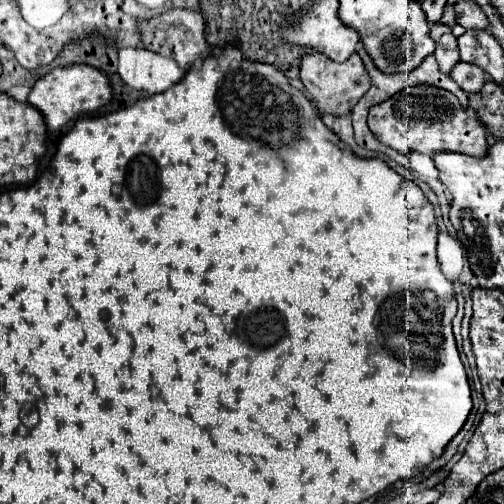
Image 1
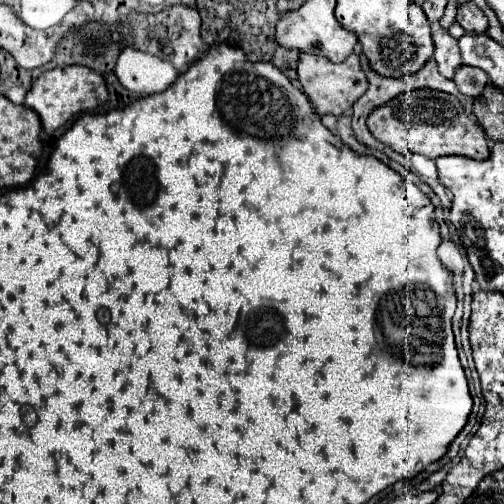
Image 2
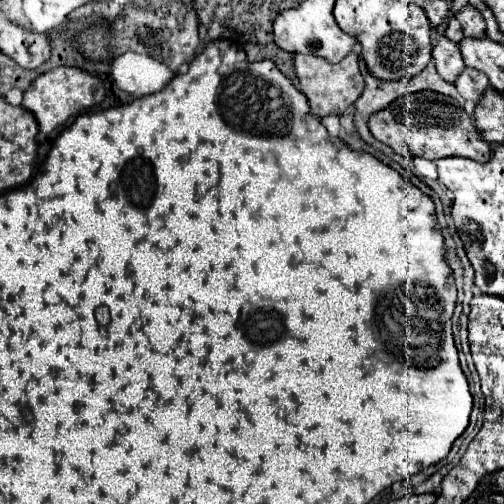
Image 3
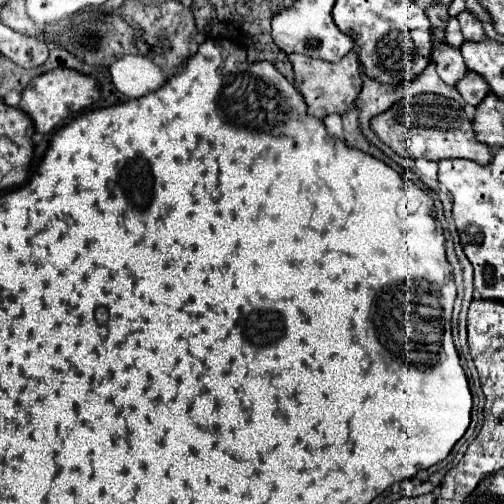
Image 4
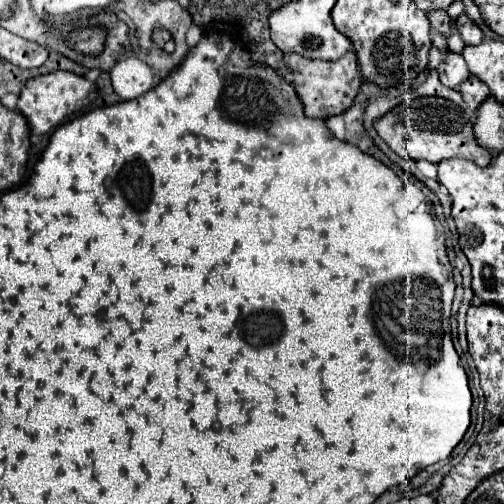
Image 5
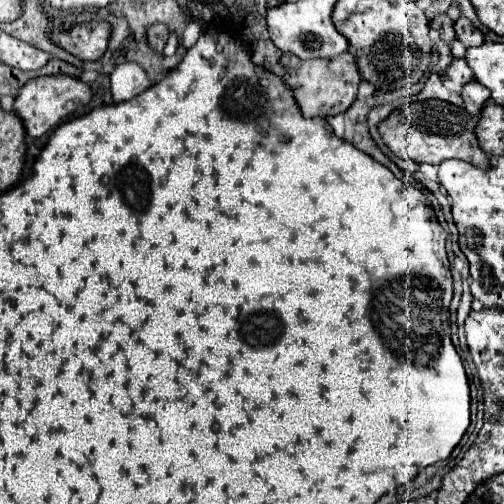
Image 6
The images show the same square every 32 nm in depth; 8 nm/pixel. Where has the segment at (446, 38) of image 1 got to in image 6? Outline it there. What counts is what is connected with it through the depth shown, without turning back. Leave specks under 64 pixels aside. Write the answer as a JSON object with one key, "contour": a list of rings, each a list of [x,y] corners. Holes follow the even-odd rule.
{"contour":[[[458,58],[452,60],[452,64],[448,66],[446,74],[442,76],[442,84],[444,84],[448,90],[456,92],[456,94],[460,94],[462,88],[464,88],[464,84],[468,84],[468,82],[472,82],[472,80],[474,80],[474,76],[472,76],[472,70],[468,68],[466,60],[458,60]]]}

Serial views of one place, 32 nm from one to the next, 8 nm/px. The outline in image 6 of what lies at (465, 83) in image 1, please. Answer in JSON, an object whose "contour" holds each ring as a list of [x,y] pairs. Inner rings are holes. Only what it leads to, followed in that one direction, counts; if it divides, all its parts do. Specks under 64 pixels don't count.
{"contour":[[[470,82],[470,84],[466,84],[464,90],[462,90],[462,100],[464,100],[466,110],[468,110],[472,116],[480,116],[484,104],[490,100],[488,88],[484,88],[480,82]]]}

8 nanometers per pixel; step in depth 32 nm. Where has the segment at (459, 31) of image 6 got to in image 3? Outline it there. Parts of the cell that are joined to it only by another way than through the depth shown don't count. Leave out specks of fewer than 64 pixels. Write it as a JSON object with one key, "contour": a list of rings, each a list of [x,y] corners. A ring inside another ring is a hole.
{"contour":[[[472,6],[462,8],[462,10],[456,14],[456,18],[458,18],[458,22],[462,24],[462,32],[464,32],[464,36],[484,38],[486,24],[484,24],[480,12],[476,12],[476,8],[472,8]]]}

